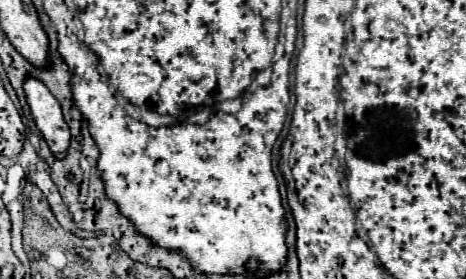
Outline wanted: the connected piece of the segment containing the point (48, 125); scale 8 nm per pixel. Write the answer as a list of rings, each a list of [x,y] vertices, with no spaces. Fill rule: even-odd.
[[[26,79],[24,83],[26,99],[32,109],[32,117],[42,137],[46,139],[54,157],[64,159],[70,147],[70,127],[62,117],[60,103],[52,97],[52,93],[36,79]]]

